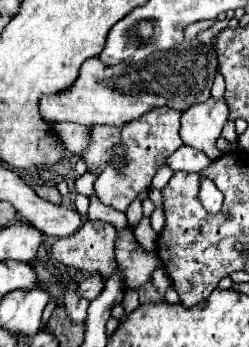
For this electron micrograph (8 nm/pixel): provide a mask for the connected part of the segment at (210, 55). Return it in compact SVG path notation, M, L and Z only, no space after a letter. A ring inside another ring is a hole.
M197 38L183 40L173 48L173 52L171 50L159 52L155 60L145 60L143 66L139 64L107 66L99 58L91 58L83 64L79 80L67 92L61 92L59 96L43 96L39 108L45 120L77 122L85 126L127 124L131 120L137 120L151 108L159 106L183 112L193 104L201 104L209 98L217 68L219 64L213 44L203 44Z

